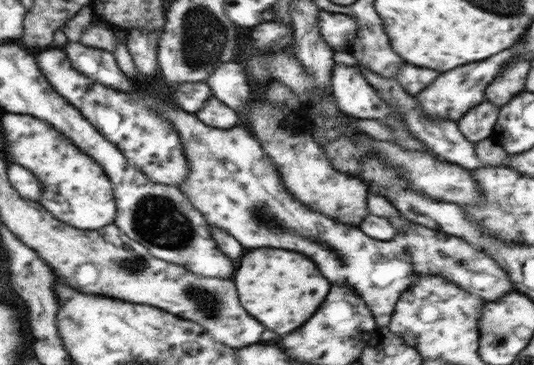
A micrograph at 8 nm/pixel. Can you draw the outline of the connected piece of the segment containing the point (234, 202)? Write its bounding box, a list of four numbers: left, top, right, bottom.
[62,39,514,327]

